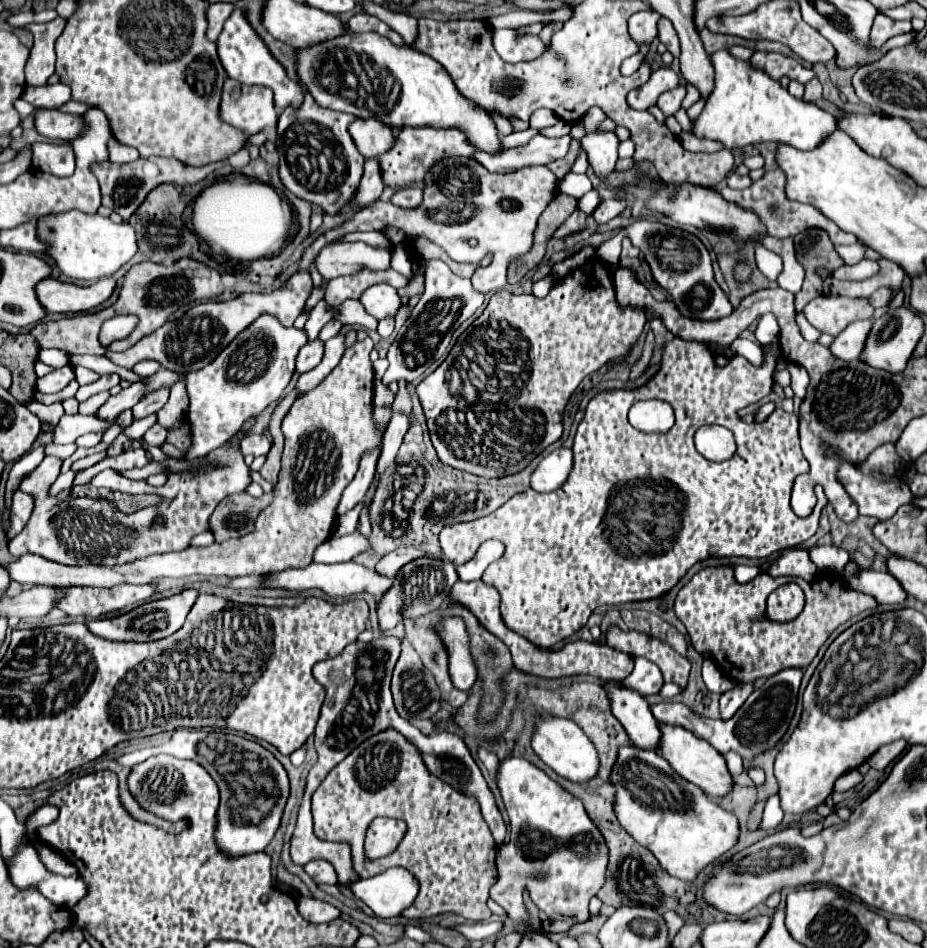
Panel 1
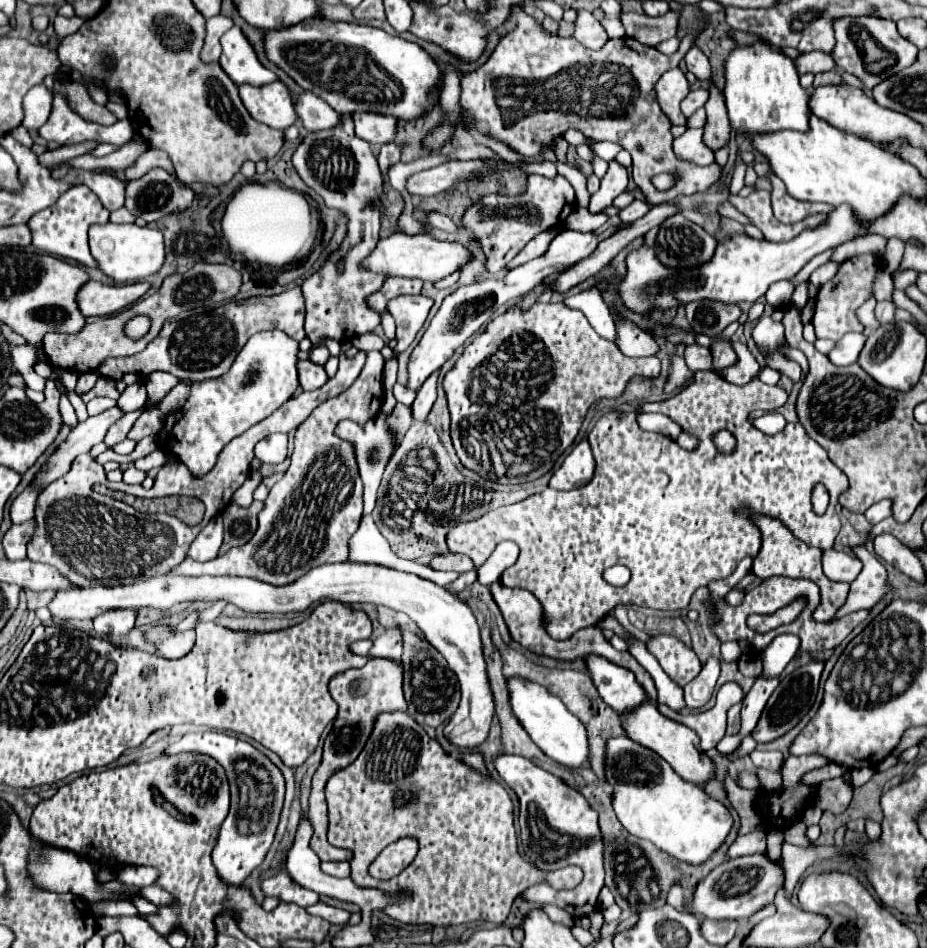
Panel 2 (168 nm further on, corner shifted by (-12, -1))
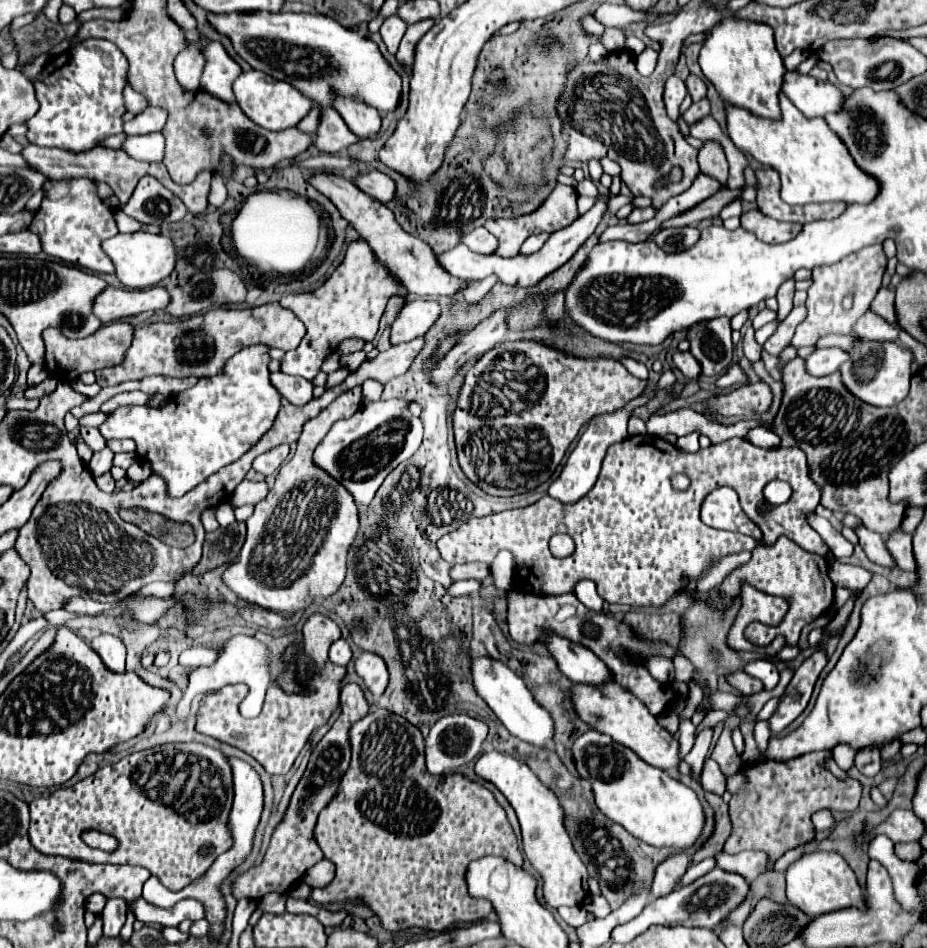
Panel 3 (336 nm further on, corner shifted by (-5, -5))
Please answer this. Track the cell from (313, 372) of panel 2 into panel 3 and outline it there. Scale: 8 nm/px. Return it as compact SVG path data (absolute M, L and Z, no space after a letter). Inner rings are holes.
M271 349L269 353L271 353L269 371L273 371L273 377L271 377L273 387L277 387L277 391L281 393L281 397L285 397L289 403L293 403L293 405L297 405L297 407L309 403L309 401L313 399L313 393L311 393L311 391L313 391L313 385L311 385L311 381L281 373L281 369L279 369L279 359L281 359L281 355L283 355L283 351Z

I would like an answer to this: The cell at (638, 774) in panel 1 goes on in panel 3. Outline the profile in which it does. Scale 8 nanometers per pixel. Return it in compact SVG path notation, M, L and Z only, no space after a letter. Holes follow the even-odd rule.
M589 729L577 737L573 747L573 761L583 779L593 787L595 803L603 815L623 825L633 837L653 847L683 849L697 841L703 831L703 807L697 795L669 777L663 769L647 765L629 747L615 743L609 735Z

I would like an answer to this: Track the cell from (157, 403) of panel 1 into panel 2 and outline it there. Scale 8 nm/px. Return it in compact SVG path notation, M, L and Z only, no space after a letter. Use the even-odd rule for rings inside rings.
M146 409L138 417L138 421L134 423L134 427L130 429L128 437L134 439L134 441L140 441L142 437L158 435L160 433L160 427L164 427L164 419L166 419L166 415L160 409Z

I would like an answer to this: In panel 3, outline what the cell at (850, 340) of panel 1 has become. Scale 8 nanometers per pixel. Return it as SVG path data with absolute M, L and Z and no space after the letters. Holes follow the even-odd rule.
M827 347L827 349L815 349L807 359L805 359L805 371L813 377L825 377L835 371L839 371L841 363L849 359L849 353L839 349L839 347Z

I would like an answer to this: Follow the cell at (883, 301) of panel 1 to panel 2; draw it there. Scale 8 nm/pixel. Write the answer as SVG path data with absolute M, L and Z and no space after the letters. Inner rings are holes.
M880 301L876 305L876 319L880 323L890 323L894 319L894 311L896 311L896 305L892 301Z

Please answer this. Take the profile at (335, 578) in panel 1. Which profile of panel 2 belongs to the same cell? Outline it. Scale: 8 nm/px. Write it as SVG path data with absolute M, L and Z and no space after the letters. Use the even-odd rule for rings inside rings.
M332 563L312 567L300 579L276 587L268 583L260 583L258 579L248 577L180 577L180 575L160 575L146 581L136 581L134 585L118 585L118 587L88 587L88 589L68 589L58 591L54 599L48 603L48 611L54 619L94 619L106 609L116 607L156 607L168 609L180 601L216 601L226 599L228 603L240 607L246 613L292 613L304 611L316 601L332 599L340 603L374 603L386 605L394 611L404 611L426 635L428 643L436 647L442 657L448 661L448 667L456 673L462 699L460 707L452 715L450 723L444 727L444 735L462 749L476 749L486 737L494 717L494 695L488 683L484 647L480 639L480 629L474 613L466 603L462 603L456 595L448 593L444 587L422 579L414 573L396 571L384 565L368 565L368 563Z

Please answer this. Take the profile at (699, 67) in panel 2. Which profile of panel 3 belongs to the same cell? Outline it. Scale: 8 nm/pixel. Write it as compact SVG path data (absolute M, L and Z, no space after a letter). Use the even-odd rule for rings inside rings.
M689 75L685 83L687 83L687 89L689 89L689 95L691 95L693 103L705 97L705 93L707 93L707 87L705 87L705 83L703 83L699 77L695 77L695 75Z

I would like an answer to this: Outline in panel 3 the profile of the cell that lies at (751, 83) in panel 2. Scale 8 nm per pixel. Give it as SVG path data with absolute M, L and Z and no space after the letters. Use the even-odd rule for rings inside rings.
M733 13L725 15L715 27L705 31L705 43L699 53L703 75L715 85L725 103L749 109L767 119L779 119L779 91L785 75L785 65L775 49L773 29L765 23L737 19Z

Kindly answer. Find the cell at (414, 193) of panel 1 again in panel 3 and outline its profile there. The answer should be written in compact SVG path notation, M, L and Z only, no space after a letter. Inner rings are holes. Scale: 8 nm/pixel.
M477 227L469 235L463 235L461 243L465 243L475 253L493 253L493 251L497 251L497 237L493 237L485 227Z

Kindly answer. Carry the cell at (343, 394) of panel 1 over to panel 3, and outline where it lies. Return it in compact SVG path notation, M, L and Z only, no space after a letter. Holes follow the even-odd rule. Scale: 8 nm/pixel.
M353 387L337 397L327 409L319 413L319 417L305 423L303 433L297 441L297 451L289 463L279 469L275 487L267 493L263 501L255 505L255 513L247 519L247 539L245 545L233 565L223 573L225 585L247 603L253 603L265 611L277 613L283 619L291 619L297 611L307 609L309 605L333 595L345 579L345 563L347 551L353 545L353 539L359 529L357 505L353 497L345 491L341 483L331 479L325 471L313 465L313 451L321 443L321 439L329 433L335 421L351 417L361 407L361 387Z

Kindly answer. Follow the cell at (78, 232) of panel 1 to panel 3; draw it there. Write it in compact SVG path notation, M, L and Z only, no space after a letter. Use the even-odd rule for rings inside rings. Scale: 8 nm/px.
M137 231L131 235L115 235L103 243L105 253L111 257L119 281L129 289L145 289L153 287L165 277L169 277L177 263L177 251L173 247L173 241L165 235L153 235L147 231Z

